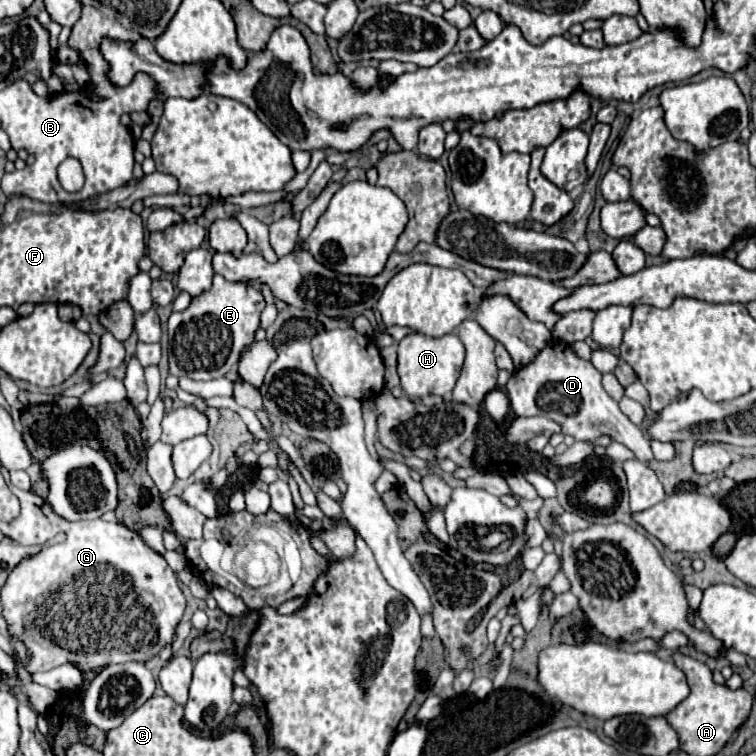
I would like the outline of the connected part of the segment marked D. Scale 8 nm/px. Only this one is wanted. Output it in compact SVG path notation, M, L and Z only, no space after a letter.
M553 342L553 344L545 346L531 364L527 364L525 368L519 368L509 378L505 390L507 390L507 396L511 392L511 410L517 416L545 416L545 418L551 418L551 420L555 420L563 426L563 434L571 434L571 436L575 436L575 440L595 440L597 436L607 434L613 440L625 444L629 450L633 450L633 454L641 462L649 462L653 458L653 452L651 452L651 446L649 446L649 440L645 438L645 434L635 424L629 422L629 418L619 410L617 402L613 398L609 398L607 392L603 390L601 372L591 362L581 360L567 344Z

